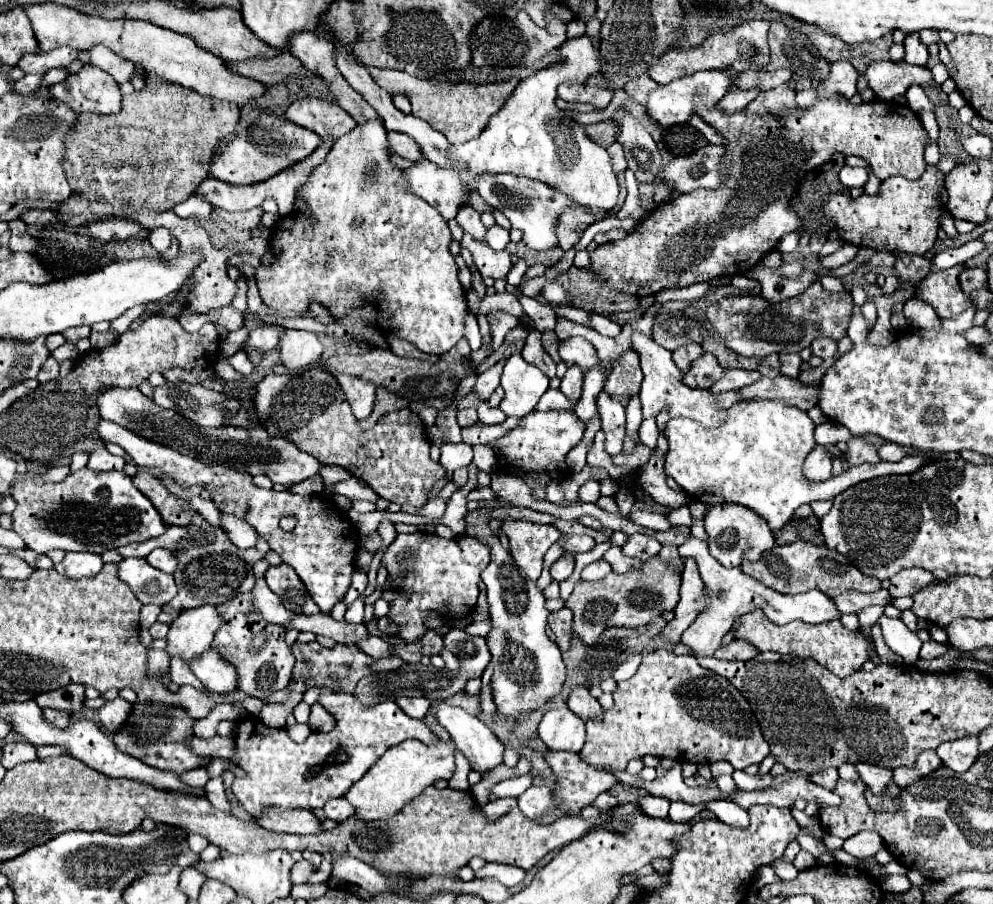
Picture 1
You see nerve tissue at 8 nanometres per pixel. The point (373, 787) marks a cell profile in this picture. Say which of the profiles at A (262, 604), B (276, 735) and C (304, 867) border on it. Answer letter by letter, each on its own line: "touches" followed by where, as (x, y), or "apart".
A: apart
B: touches (385, 752)
C: apart

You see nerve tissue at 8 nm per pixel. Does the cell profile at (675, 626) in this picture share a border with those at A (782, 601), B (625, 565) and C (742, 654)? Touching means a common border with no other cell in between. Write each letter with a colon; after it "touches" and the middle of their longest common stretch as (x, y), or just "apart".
A: touches (705, 589)
B: apart
C: apart

